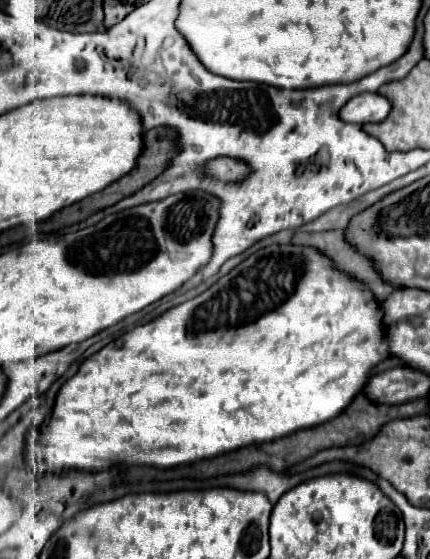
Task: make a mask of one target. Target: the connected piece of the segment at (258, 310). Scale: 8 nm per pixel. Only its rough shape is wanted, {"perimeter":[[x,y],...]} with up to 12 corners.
{"perimeter":[[266,246],[86,358],[26,464],[174,468],[336,418],[382,302]]}

